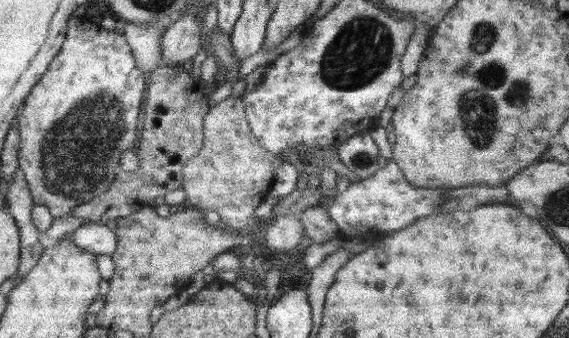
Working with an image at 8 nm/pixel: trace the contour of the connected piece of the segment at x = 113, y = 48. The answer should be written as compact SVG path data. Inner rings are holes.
M84 17L69 18L66 38L62 44L59 54L49 63L45 74L39 79L39 82L33 86L33 89L26 96L17 112L19 118L19 133L21 140L18 151L18 166L25 175L29 183L29 192L31 193L35 204L47 206L54 217L68 216L76 206L89 202L99 194L105 192L117 177L117 173L122 173L119 158L125 150L132 150L138 142L138 131L142 117L143 101L146 95L147 74L141 72L135 64L133 52L126 41L124 34L119 34L117 30L108 30L99 23L95 23Z

